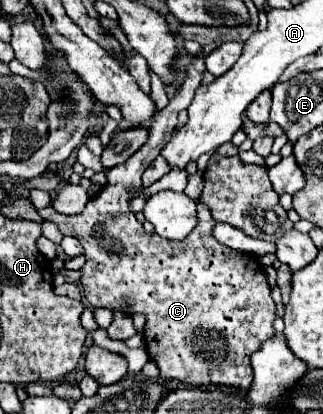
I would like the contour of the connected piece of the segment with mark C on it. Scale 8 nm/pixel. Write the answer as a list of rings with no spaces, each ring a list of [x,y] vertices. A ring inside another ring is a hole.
[[[199,54],[193,62],[185,68],[185,80],[177,88],[173,100],[163,108],[157,110],[153,116],[153,124],[149,128],[149,140],[137,154],[123,162],[121,166],[113,166],[107,170],[109,186],[93,196],[85,210],[77,216],[65,216],[55,212],[53,206],[37,210],[43,220],[57,224],[63,234],[71,234],[81,240],[85,248],[85,266],[81,268],[81,284],[85,298],[95,308],[111,308],[125,314],[145,314],[145,344],[149,358],[157,364],[161,378],[177,380],[191,386],[233,386],[241,392],[247,392],[253,380],[251,370],[251,354],[269,338],[275,336],[273,320],[275,320],[275,302],[271,298],[271,288],[267,284],[267,276],[259,264],[259,260],[251,254],[241,254],[237,250],[229,250],[221,246],[211,234],[215,220],[211,218],[209,206],[199,202],[199,222],[195,230],[185,240],[167,240],[159,234],[147,234],[143,226],[137,222],[135,214],[129,210],[129,192],[127,188],[141,188],[141,174],[145,168],[159,156],[161,146],[169,142],[173,130],[177,128],[177,114],[183,108],[189,108],[195,90],[201,86],[205,74],[205,56]]]

